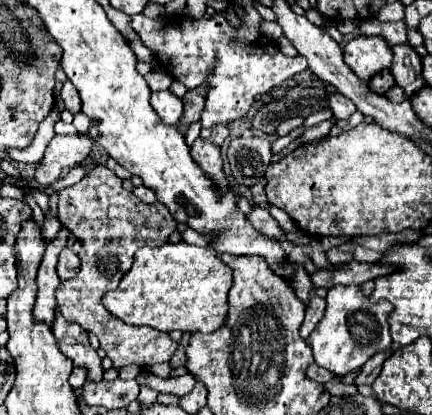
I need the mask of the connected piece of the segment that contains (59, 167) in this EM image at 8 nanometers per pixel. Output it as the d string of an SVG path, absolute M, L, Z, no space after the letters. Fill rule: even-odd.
M66 134L66 136L54 136L46 148L46 154L36 168L36 180L42 186L50 186L60 178L60 172L66 168L82 164L90 150L92 150L92 138L88 134Z

